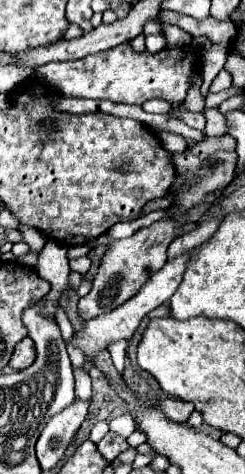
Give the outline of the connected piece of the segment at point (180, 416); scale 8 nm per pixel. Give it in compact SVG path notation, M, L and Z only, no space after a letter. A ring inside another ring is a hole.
M167 398L167 400L161 400L159 402L161 410L173 420L173 422L187 422L191 412L195 410L191 402L183 402L179 398Z

